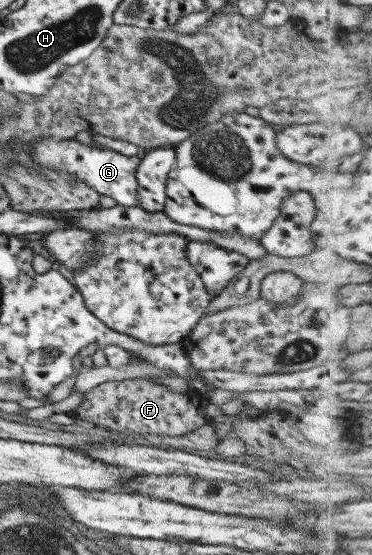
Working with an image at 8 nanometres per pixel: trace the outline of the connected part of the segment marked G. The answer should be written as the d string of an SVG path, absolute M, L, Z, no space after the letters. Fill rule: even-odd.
M42 138L30 144L36 163L48 169L57 169L77 176L82 182L94 188L100 195L114 199L118 206L140 207L136 171L141 155L124 156L120 152L100 148L97 145L81 144L77 140L56 140Z

